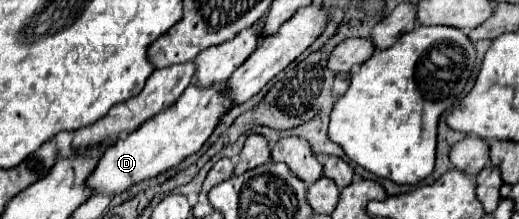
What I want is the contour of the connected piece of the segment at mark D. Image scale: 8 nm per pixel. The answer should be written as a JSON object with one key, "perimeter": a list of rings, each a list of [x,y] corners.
{"perimeter":[[[190,84],[180,96],[180,100],[172,104],[172,108],[156,114],[152,120],[146,120],[136,132],[110,144],[100,156],[90,178],[86,180],[86,186],[94,194],[116,196],[126,192],[130,186],[138,182],[156,178],[158,174],[178,166],[184,158],[196,154],[216,128],[218,120],[230,108],[232,108],[230,100],[218,92],[218,86],[198,88],[196,84]]]}

